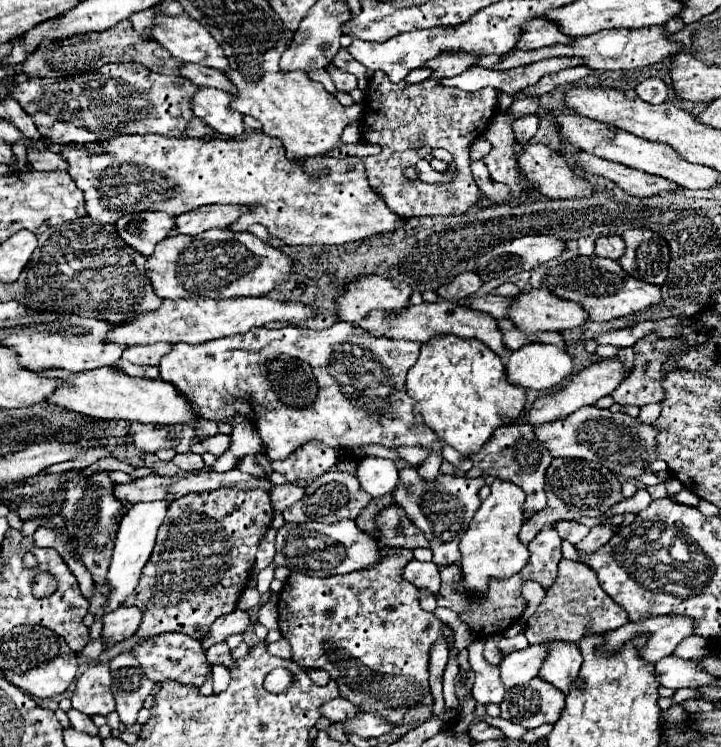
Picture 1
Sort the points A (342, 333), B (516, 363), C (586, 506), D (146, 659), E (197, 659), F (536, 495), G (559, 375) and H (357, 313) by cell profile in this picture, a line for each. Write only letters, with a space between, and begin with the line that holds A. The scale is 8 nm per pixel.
A
B G
C
D E
F
H

